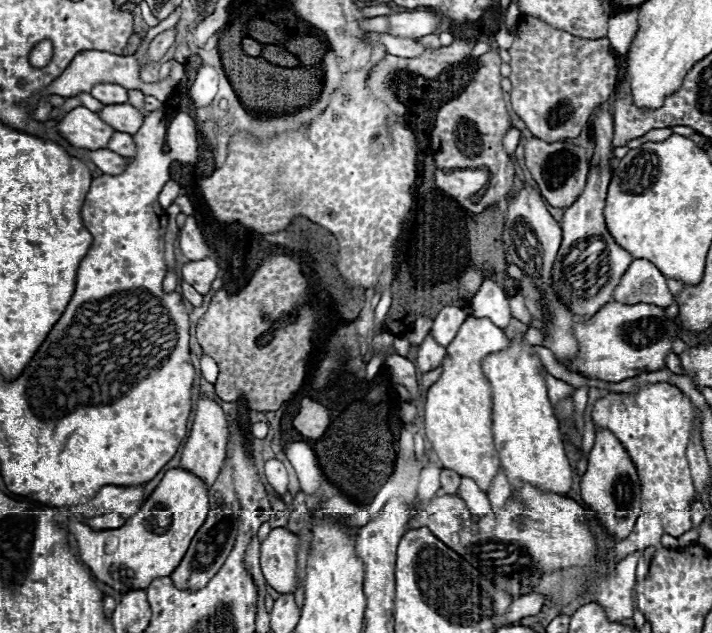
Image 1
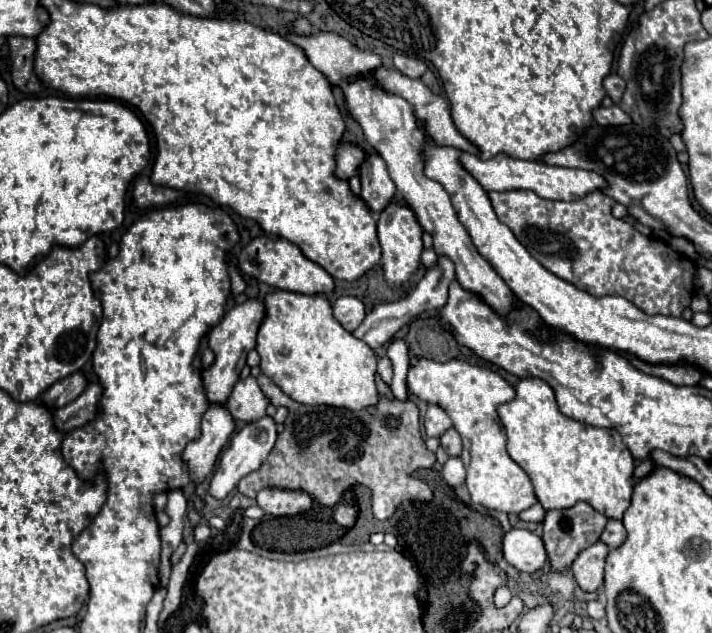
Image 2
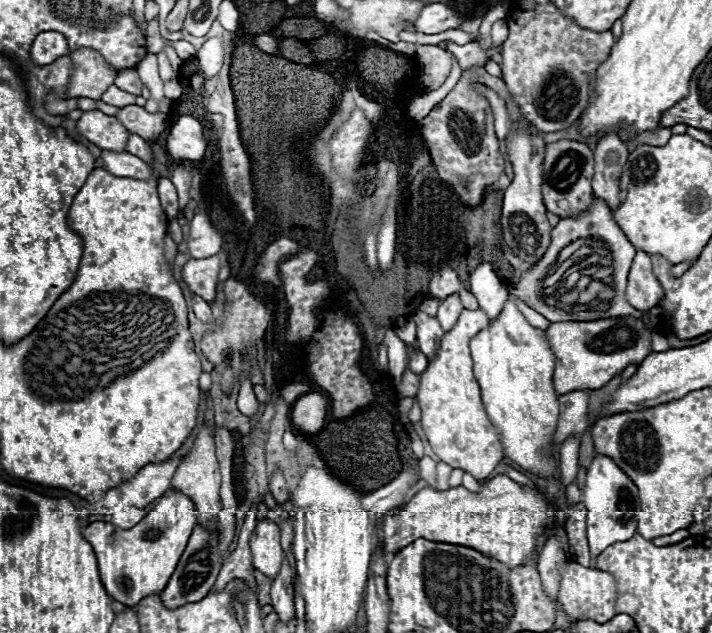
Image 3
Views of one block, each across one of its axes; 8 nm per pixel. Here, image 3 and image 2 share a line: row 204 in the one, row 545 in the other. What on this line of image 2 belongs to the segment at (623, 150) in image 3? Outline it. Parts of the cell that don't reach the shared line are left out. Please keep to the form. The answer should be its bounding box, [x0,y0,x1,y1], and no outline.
[600,520,626,548]

